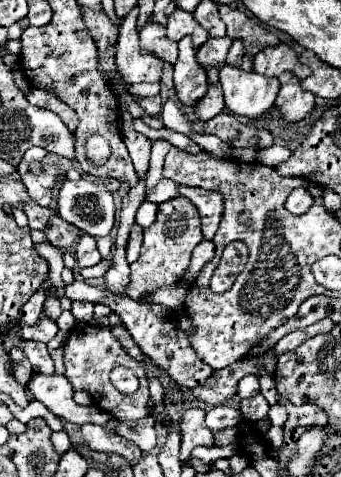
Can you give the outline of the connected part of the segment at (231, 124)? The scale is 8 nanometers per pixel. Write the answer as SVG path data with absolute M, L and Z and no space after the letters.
M218 113L210 121L206 121L202 127L202 133L216 135L224 143L228 143L230 147L236 147L236 149L250 147L250 149L258 151L258 149L266 149L266 147L274 145L274 137L268 129L260 129L248 121L238 121L238 117L234 117L230 113Z

